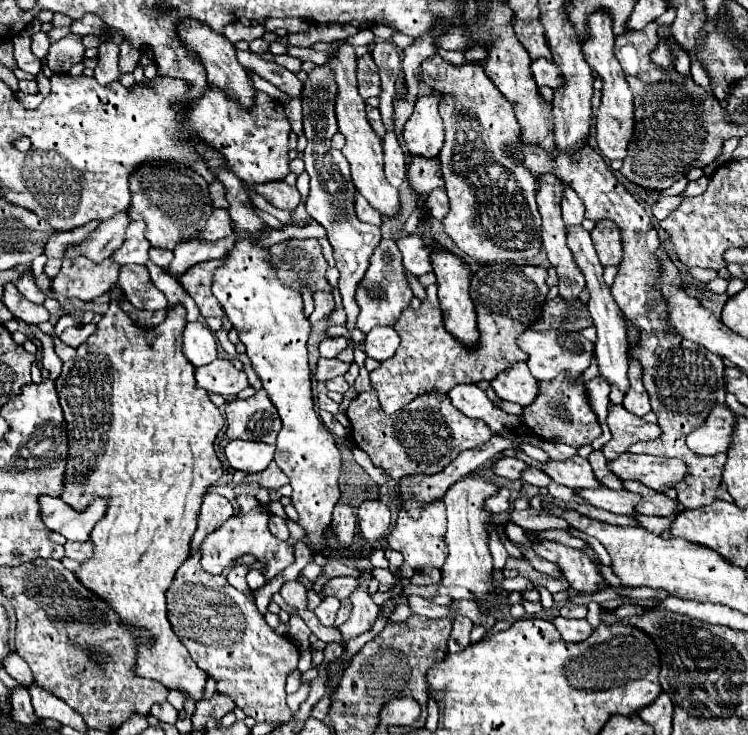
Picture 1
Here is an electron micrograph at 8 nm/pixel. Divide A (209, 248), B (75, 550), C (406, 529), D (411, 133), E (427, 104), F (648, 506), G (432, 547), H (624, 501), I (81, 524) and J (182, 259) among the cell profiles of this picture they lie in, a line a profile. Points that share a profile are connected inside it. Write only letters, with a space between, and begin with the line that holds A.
A J
B
C G
D E
F
H
I

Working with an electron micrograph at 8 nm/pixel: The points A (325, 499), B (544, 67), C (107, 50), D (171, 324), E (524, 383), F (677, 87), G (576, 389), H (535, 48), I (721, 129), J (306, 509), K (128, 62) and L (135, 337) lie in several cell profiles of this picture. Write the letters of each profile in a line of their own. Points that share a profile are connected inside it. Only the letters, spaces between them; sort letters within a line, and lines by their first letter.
A J
B
C
D L
E
F I
G
H
K

